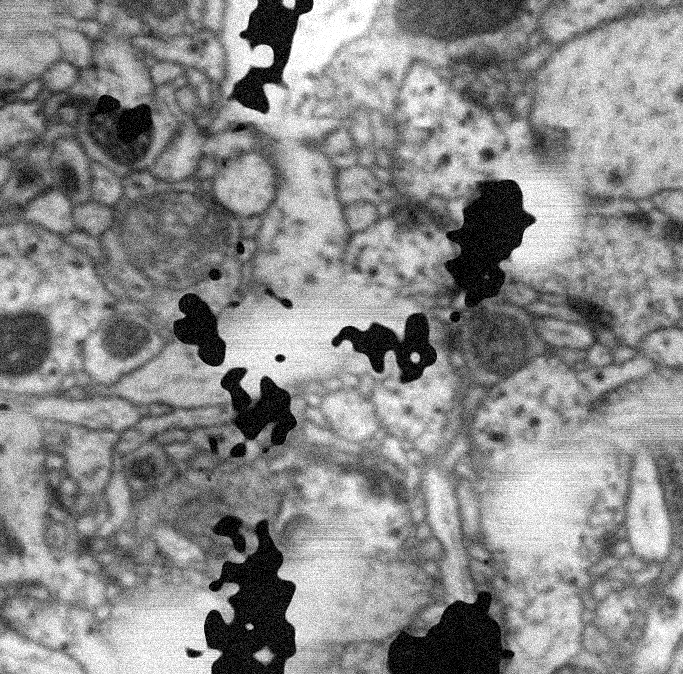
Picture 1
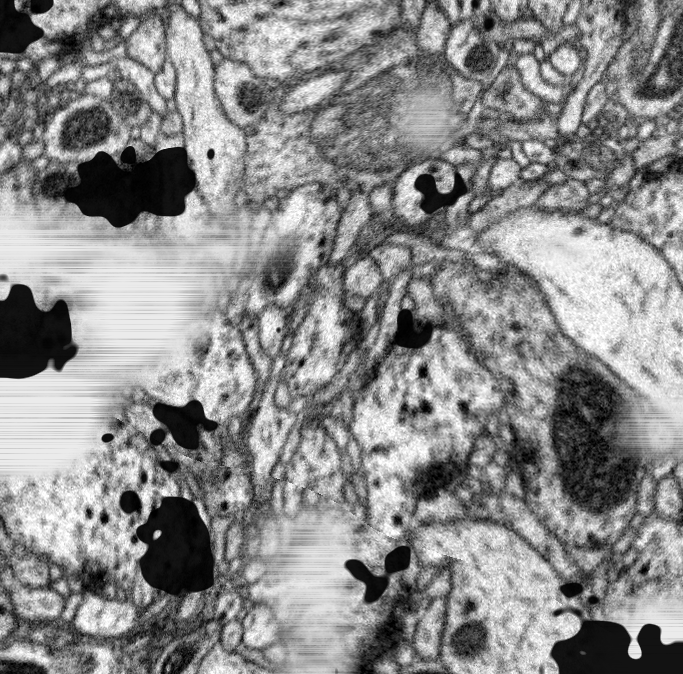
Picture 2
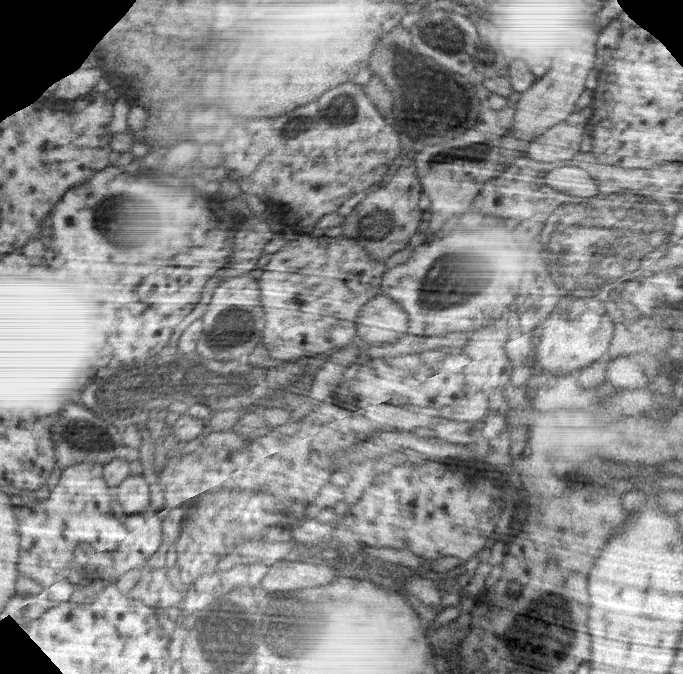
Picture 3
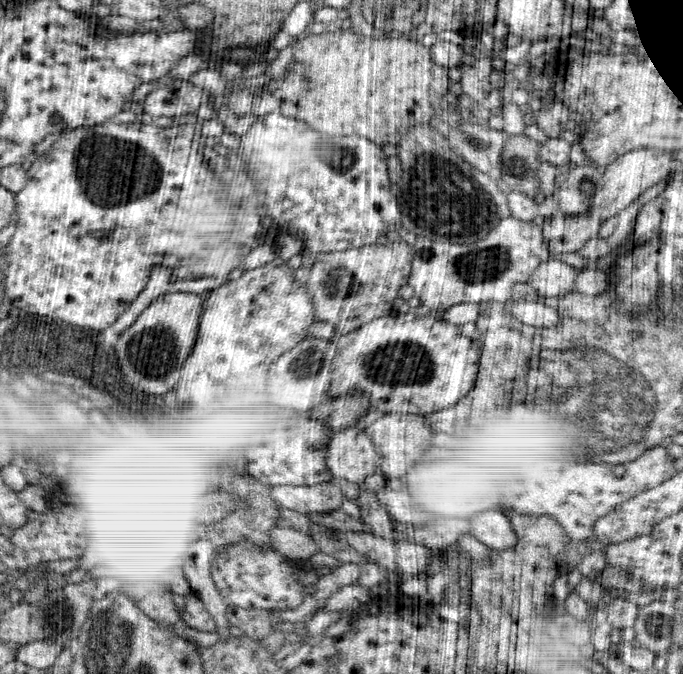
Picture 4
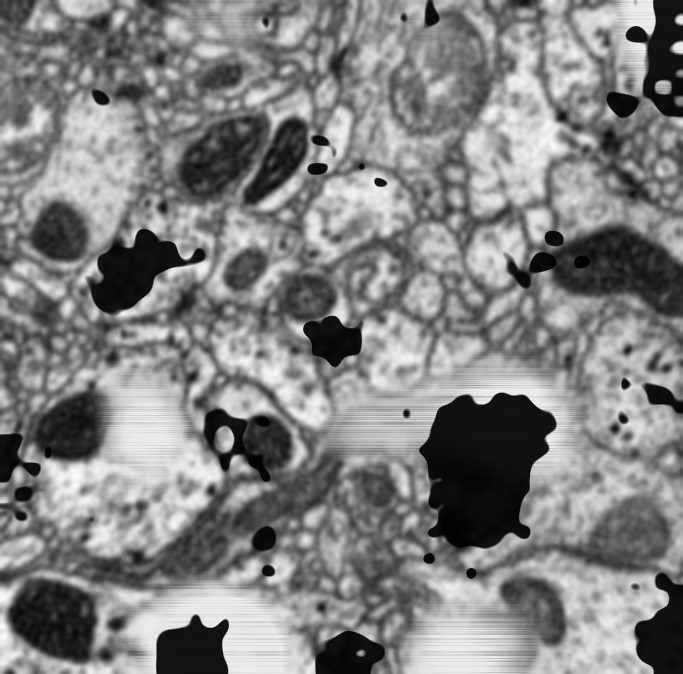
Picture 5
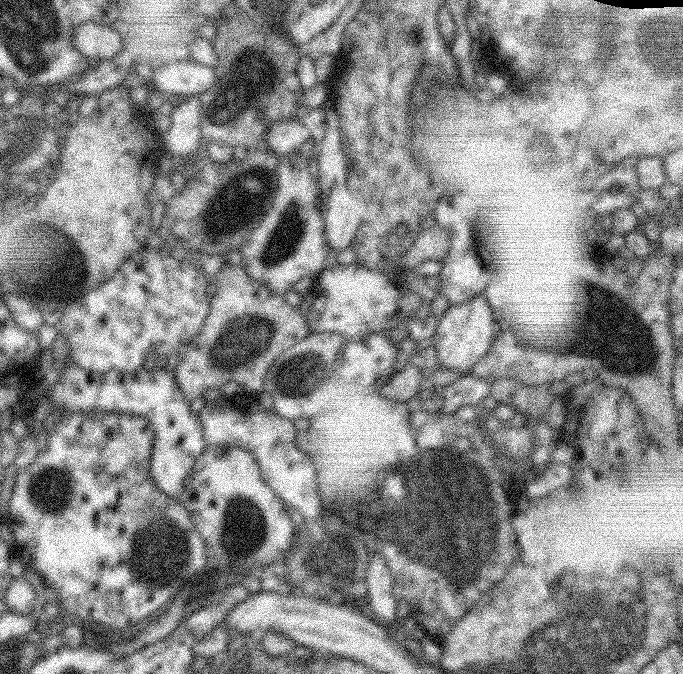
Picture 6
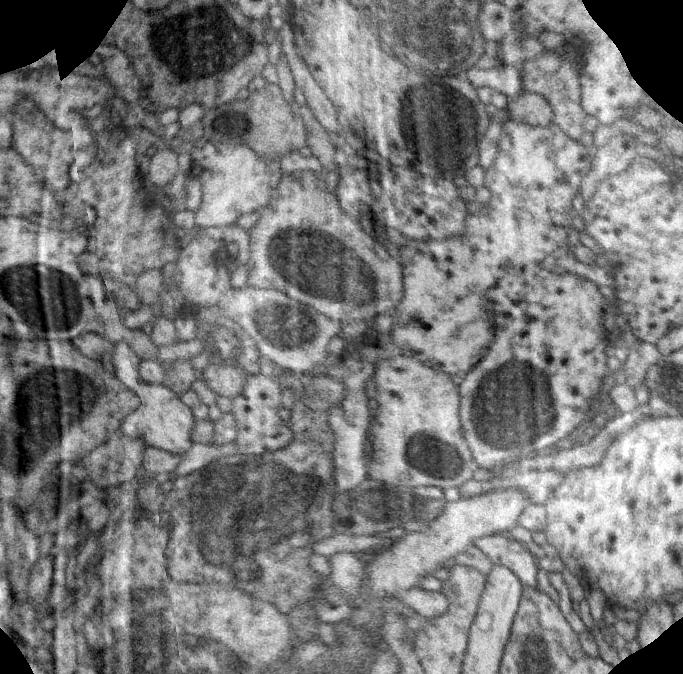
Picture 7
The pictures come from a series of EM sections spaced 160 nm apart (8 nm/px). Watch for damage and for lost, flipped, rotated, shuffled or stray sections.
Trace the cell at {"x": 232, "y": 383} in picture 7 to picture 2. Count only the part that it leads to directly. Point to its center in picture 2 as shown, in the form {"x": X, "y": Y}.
{"x": 362, "y": 277}

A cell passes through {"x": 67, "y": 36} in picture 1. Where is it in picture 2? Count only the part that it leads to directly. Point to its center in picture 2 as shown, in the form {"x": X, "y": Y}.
{"x": 528, "y": 68}

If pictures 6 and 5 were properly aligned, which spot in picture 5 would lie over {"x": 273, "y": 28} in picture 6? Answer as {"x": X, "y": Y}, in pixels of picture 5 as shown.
{"x": 288, "y": 19}

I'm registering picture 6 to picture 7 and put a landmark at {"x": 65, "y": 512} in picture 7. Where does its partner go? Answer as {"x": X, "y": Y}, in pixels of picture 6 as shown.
{"x": 612, "y": 428}

